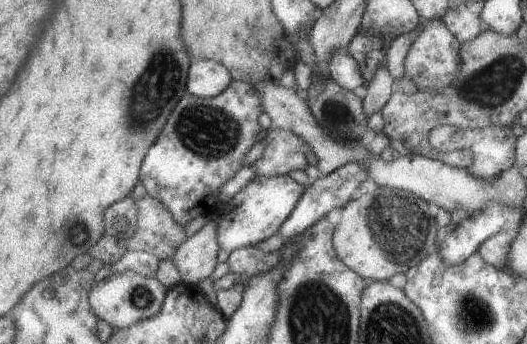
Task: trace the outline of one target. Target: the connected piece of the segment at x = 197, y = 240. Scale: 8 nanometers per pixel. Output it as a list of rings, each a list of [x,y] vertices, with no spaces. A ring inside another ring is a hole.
[[[210,218],[198,232],[191,234],[178,247],[173,261],[179,266],[183,283],[195,285],[203,279],[212,279],[220,263],[217,259],[220,249],[219,226],[216,218]]]

